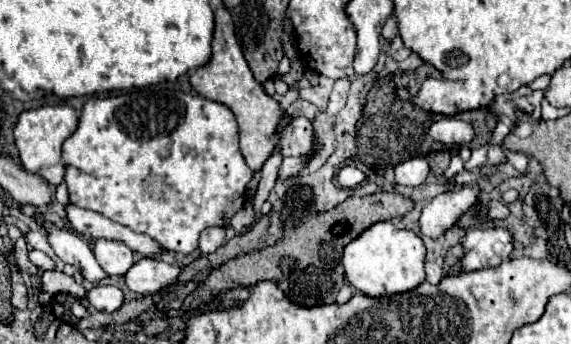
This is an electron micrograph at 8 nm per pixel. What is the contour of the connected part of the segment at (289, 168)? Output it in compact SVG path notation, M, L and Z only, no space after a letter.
M296 156L296 158L284 158L278 170L278 180L288 180L296 174L300 174L308 166L308 156Z

